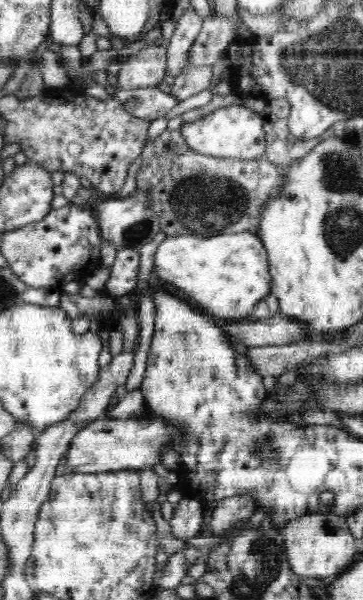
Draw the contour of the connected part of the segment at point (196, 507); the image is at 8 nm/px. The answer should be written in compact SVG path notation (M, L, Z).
M184 497L173 510L168 522L171 533L180 540L188 540L202 534L204 522L203 504L195 498Z

